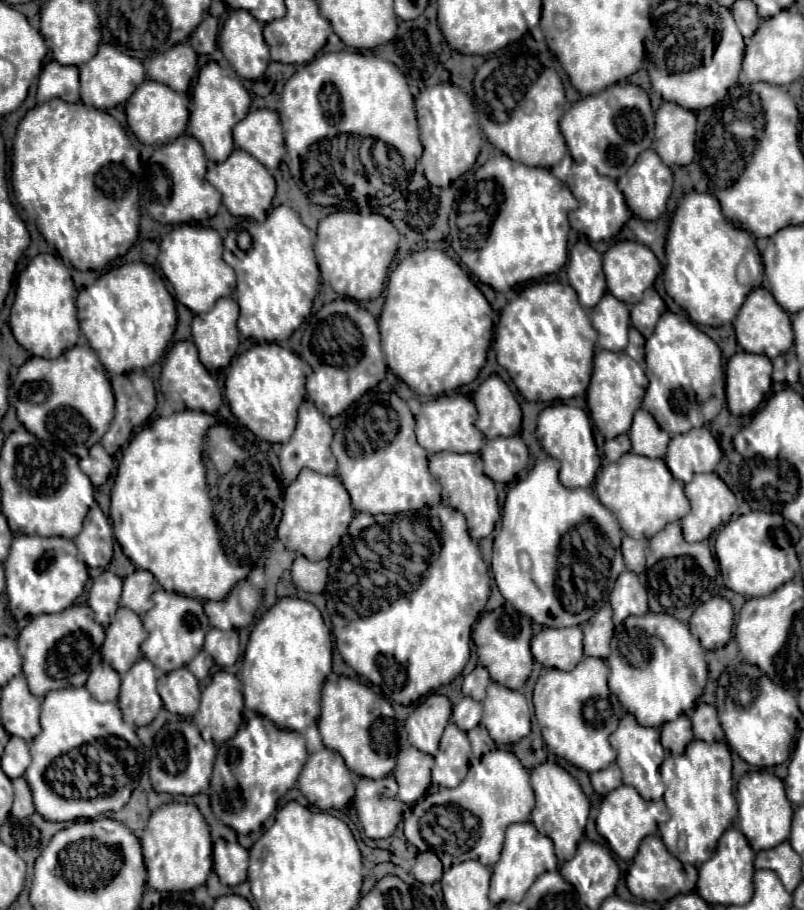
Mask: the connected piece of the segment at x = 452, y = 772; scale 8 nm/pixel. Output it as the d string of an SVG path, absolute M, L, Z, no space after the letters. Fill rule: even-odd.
M450 722L440 740L440 750L432 768L432 782L446 788L458 786L468 772L468 756L470 742L466 738L466 732L458 730L458 726Z

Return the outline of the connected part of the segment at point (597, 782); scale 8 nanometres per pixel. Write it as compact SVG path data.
M610 764L604 770L592 772L590 780L592 780L592 786L598 794L608 794L610 790L614 790L622 784L622 774L620 774L620 768L616 764Z

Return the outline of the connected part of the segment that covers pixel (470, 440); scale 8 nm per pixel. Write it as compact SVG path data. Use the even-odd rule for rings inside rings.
M446 394L420 404L416 412L416 438L428 452L478 452L484 444L482 432L476 428L476 406L462 394Z

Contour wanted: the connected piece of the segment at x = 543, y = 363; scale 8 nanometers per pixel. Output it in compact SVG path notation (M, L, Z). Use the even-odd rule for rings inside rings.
M540 282L510 300L495 329L492 348L520 394L530 402L568 400L586 392L592 374L596 334L570 284Z

